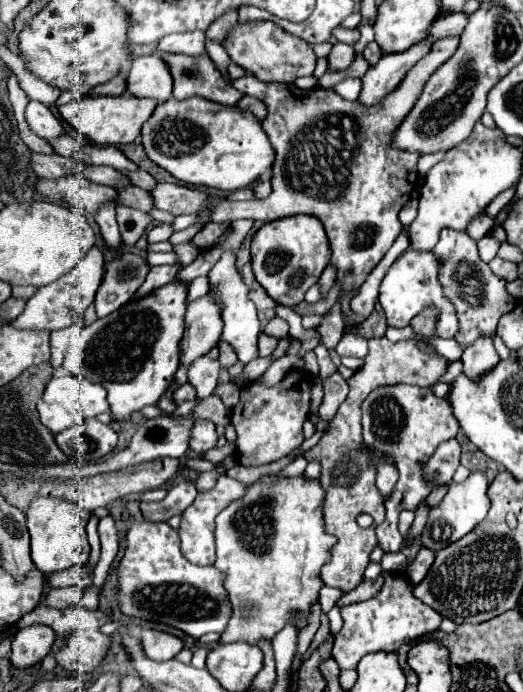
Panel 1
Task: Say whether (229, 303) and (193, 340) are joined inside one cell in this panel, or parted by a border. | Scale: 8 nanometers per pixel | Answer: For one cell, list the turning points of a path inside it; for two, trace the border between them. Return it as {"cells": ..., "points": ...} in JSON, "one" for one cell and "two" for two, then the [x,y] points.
{"cells":"two","points":[[211,294],[213,298],[215,298],[216,303],[220,306],[220,315],[223,323],[221,338]]}

